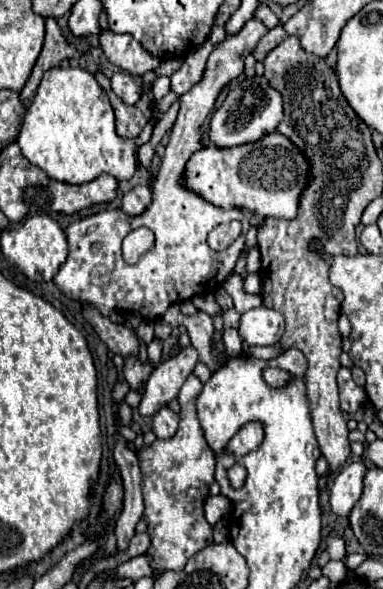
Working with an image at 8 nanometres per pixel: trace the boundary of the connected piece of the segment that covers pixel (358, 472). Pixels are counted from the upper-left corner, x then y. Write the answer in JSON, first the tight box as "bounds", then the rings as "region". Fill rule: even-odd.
{"bounds":[331,460,367,516],"region":[[[357,460],[345,466],[335,478],[331,486],[331,508],[337,516],[349,516],[351,508],[361,498],[365,472],[367,472],[367,466]]]}

